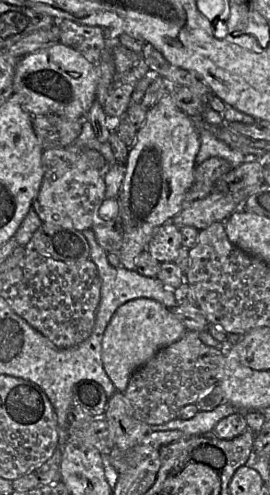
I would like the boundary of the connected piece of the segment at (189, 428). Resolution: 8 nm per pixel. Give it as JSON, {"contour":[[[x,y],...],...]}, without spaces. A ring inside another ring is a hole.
{"contour":[[[223,402],[212,411],[197,412],[190,419],[173,419],[164,424],[150,426],[150,431],[179,430],[187,436],[211,432],[215,425],[226,416],[240,413],[241,410],[231,403]]]}

